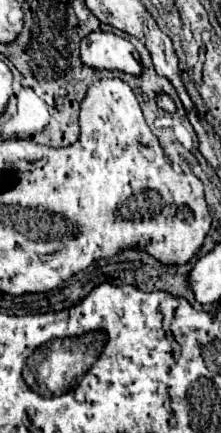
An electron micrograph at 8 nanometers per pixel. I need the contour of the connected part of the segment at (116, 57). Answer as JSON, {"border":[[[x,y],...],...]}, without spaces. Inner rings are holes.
{"border":[[[92,32],[80,44],[80,58],[90,68],[120,70],[140,76],[142,64],[136,48],[122,36],[112,32]]]}

